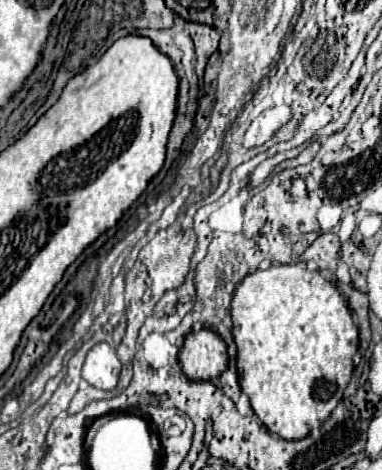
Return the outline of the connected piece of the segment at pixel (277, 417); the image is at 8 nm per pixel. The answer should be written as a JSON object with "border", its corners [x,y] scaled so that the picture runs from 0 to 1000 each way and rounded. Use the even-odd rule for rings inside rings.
{"border":[[[775,557],[775,562],[733,562],[733,566],[707,566],[702,574],[670,574],[660,583],[649,583],[618,613],[613,621],[613,634],[607,634],[607,651],[602,651],[602,672],[607,672],[607,685],[613,685],[613,723],[618,723],[618,736],[623,736],[623,800],[628,800],[628,826],[634,834],[654,847],[654,860],[660,860],[660,872],[665,881],[691,898],[691,906],[728,923],[733,932],[743,936],[791,936],[812,923],[812,915],[822,906],[838,906],[848,902],[864,881],[874,877],[874,868],[885,864],[885,855],[895,851],[901,843],[901,830],[921,804],[921,787],[927,787],[927,753],[937,749],[937,698],[932,689],[921,685],[921,668],[901,643],[901,634],[890,630],[885,613],[859,600],[838,579],[822,579],[812,574],[796,557]]]}

